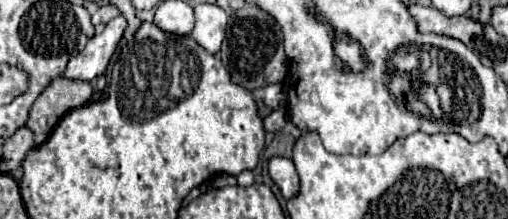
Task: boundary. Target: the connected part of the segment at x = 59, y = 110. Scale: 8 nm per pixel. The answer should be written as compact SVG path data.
M55 78L51 86L35 100L27 126L45 142L59 120L73 108L83 106L93 94L91 82L73 80L73 78Z

